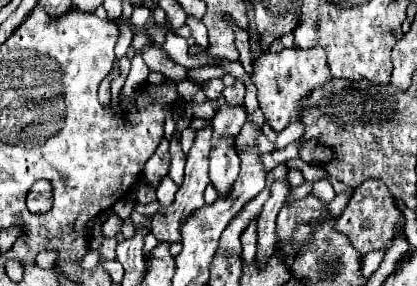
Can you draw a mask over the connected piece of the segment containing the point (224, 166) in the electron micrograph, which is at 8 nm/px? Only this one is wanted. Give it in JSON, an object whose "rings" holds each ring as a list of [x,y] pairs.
{"rings":[[[219,139],[209,153],[209,177],[219,197],[225,197],[239,175],[239,151],[227,139]]]}

